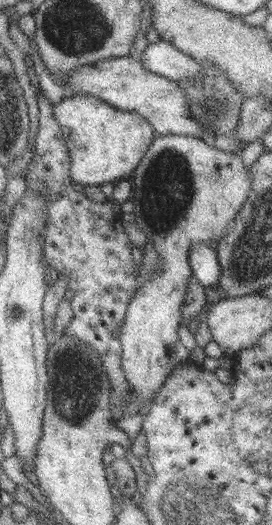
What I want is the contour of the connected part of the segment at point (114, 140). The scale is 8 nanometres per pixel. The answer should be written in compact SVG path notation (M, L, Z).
M73 95L72 97L65 97L56 104L54 107L54 113L56 114L56 119L59 121L61 125L63 134L66 138L66 143L70 152L71 157L71 166L70 166L70 174L71 178L75 183L79 183L83 186L101 186L103 183L115 183L119 181L123 181L124 179L129 179L127 176L137 168L137 165L141 162L143 156L147 152L147 149L151 146L153 139L157 136L154 132L153 125L147 120L144 119L138 112L135 111L124 111L119 110L118 108L112 107L111 104L107 104L106 100L102 98L93 96L93 95Z

